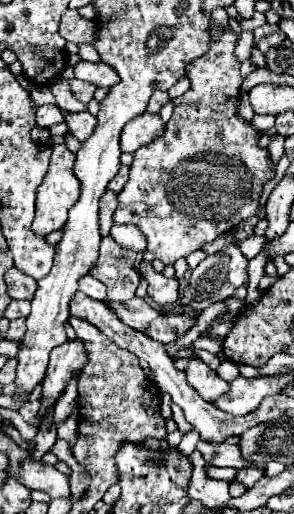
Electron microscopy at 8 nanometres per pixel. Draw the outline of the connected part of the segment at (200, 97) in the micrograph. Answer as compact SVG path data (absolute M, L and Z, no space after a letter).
M208 26L210 48L204 56L188 64L190 90L174 100L174 114L166 124L166 132L152 144L134 152L130 166L130 180L118 194L118 208L114 212L116 224L136 224L148 238L148 252L152 252L162 264L174 264L178 258L186 258L190 252L200 250L204 244L230 232L240 220L260 216L258 198L262 186L274 176L274 164L266 148L256 138L256 128L238 114L238 94L242 86L240 60L234 54L238 34L232 28Z

